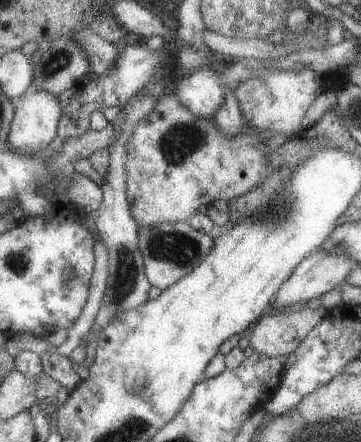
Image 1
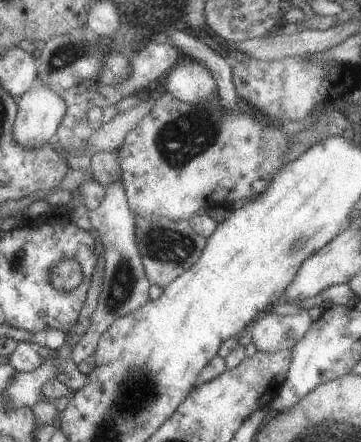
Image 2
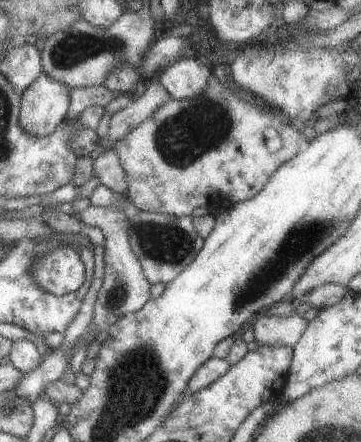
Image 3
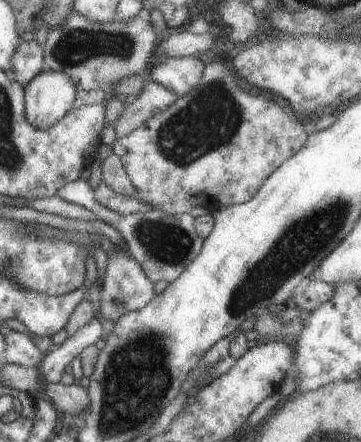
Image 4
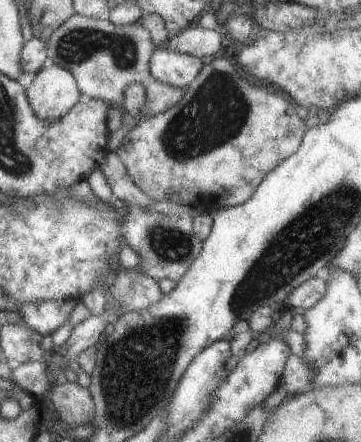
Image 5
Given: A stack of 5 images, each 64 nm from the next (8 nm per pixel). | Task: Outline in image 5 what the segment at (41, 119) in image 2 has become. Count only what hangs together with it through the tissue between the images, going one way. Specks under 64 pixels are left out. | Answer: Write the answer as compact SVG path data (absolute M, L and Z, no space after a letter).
M43 64L25 92L35 116L51 122L65 116L81 100L73 74L57 64Z

